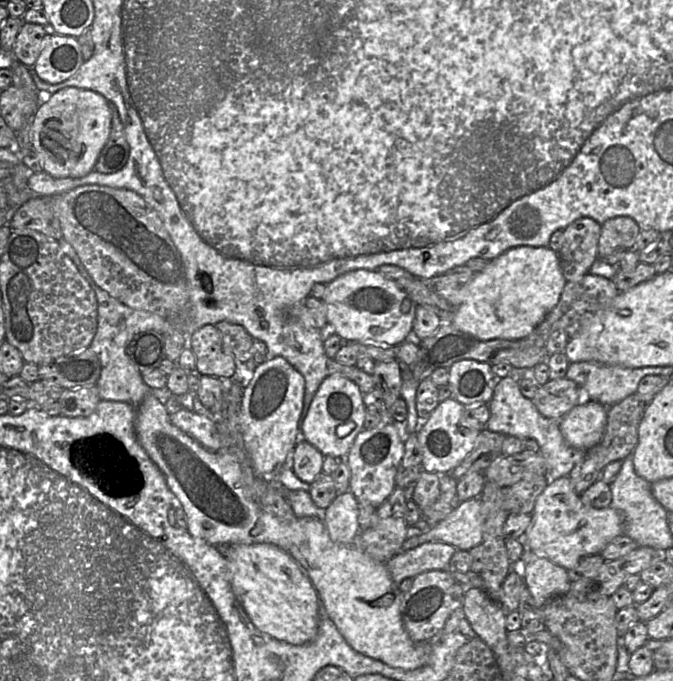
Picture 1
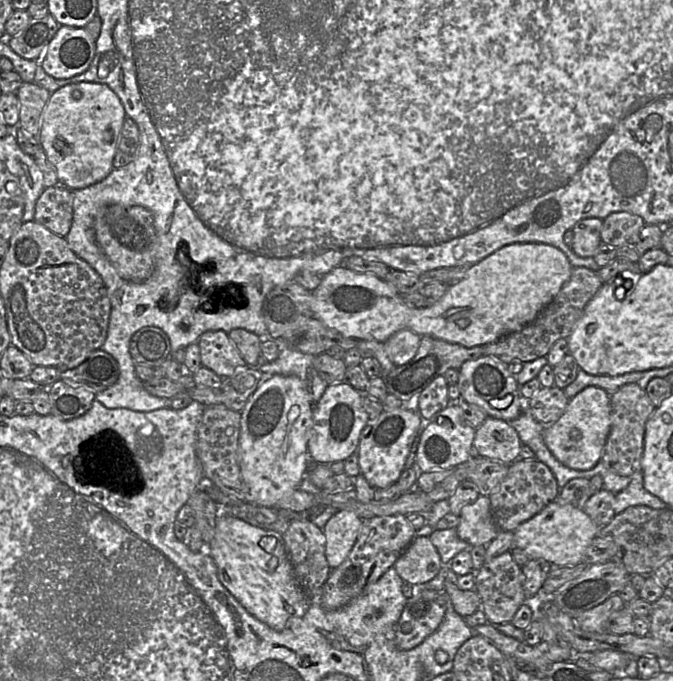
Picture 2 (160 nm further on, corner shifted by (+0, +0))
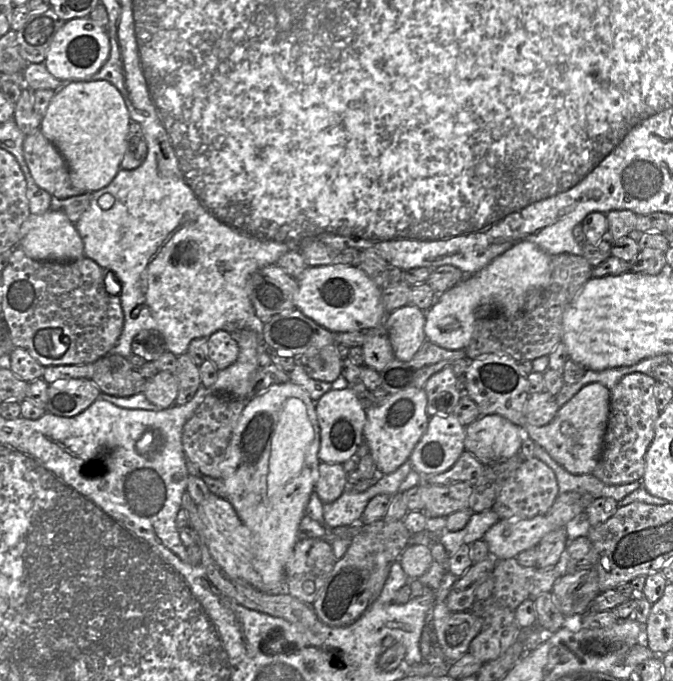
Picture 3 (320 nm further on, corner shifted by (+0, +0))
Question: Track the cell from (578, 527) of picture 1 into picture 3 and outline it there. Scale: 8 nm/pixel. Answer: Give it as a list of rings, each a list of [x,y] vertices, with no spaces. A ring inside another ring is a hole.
[[[546,515],[529,519],[498,520],[484,535],[490,555],[497,560],[516,557],[520,552],[536,547],[550,531],[559,528]]]

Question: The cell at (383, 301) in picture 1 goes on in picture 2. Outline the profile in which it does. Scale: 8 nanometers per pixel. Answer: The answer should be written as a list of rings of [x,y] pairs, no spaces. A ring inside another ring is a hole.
[[[538,242],[512,243],[472,264],[464,277],[451,283],[446,294],[435,304],[411,308],[403,300],[402,294],[384,279],[360,274],[340,265],[323,275],[318,287],[312,291],[311,310],[313,317],[328,328],[357,340],[384,343],[394,333],[408,328],[419,336],[432,336],[467,348],[486,346],[532,323],[569,280],[572,268],[567,256],[552,245]]]

